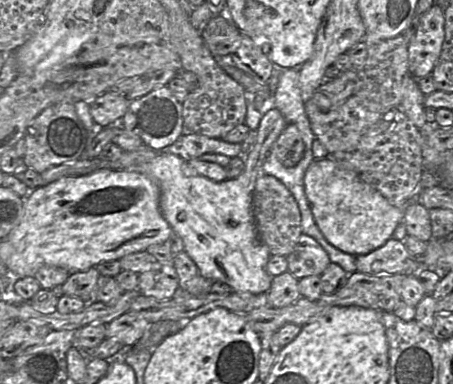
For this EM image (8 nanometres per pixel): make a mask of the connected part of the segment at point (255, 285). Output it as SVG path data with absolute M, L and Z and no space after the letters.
M275 107L269 109L262 116L257 128L256 142L250 152L244 156L245 168L234 179L214 182L204 176L186 175L184 173L186 160L168 151L159 151L149 161L133 168L145 173L158 183L162 215L173 231L182 239L184 250L195 262L199 274L211 281L224 281L238 292L267 293L271 287L272 276L266 269L271 254L267 246L260 241L255 228L252 214L252 195L255 183L262 174L262 165L269 155L271 146L286 124L284 116Z

